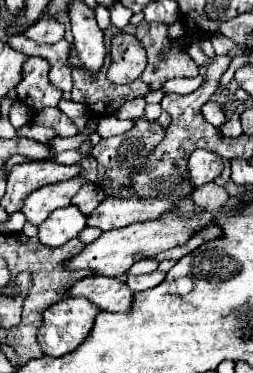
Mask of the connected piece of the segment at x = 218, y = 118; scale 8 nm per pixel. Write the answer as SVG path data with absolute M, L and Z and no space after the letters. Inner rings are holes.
M206 103L202 106L202 115L205 120L215 127L221 127L225 123L225 108L224 106L214 103Z

